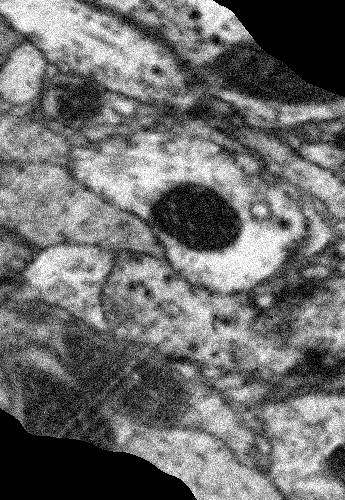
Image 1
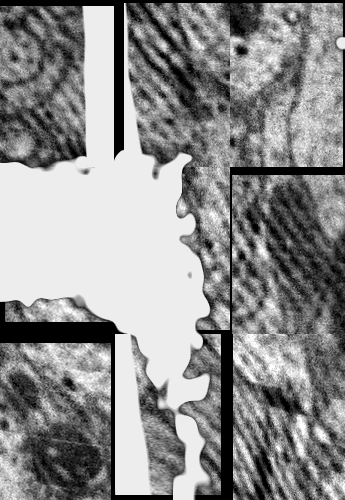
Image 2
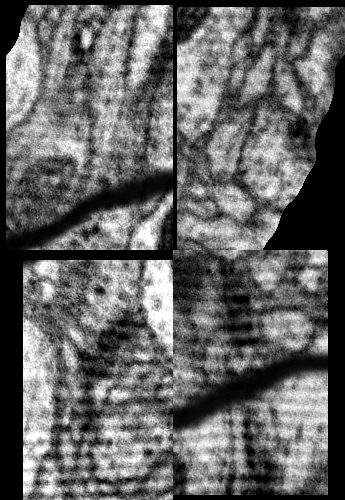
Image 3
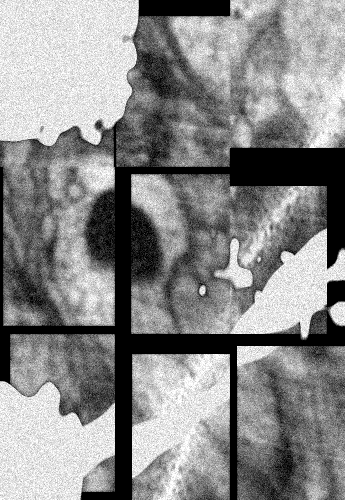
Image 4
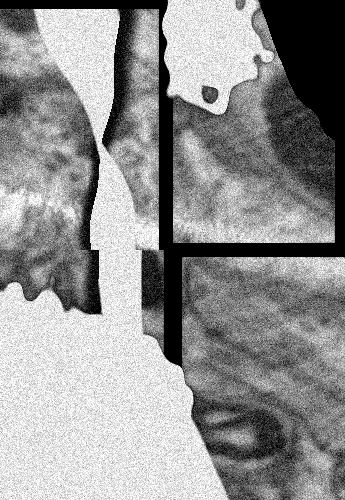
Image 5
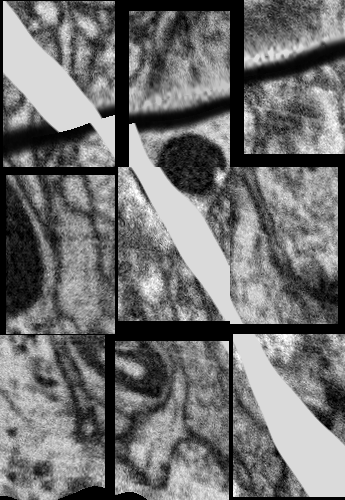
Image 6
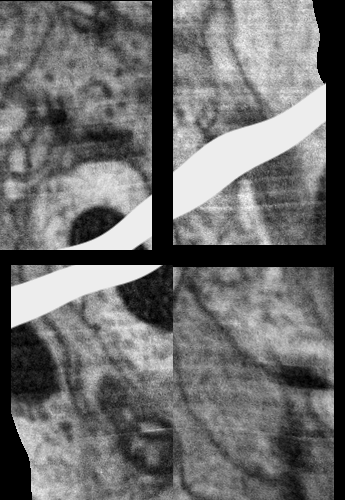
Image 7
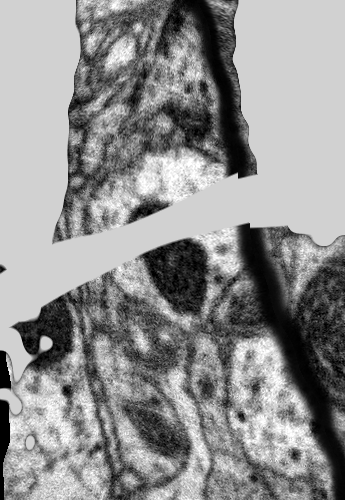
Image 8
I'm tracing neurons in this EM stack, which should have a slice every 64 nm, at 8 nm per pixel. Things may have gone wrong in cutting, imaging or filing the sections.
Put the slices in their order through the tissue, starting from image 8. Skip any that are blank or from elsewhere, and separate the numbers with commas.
8, 6, 5, 7, 2, 1, 4, 3

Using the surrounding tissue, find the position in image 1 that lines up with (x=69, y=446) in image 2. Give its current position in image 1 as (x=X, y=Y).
(x=86, y=109)

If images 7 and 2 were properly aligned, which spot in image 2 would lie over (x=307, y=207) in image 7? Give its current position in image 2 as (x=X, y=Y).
(x=320, y=264)

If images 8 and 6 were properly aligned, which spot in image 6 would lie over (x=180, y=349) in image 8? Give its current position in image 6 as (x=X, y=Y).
(x=159, y=252)

